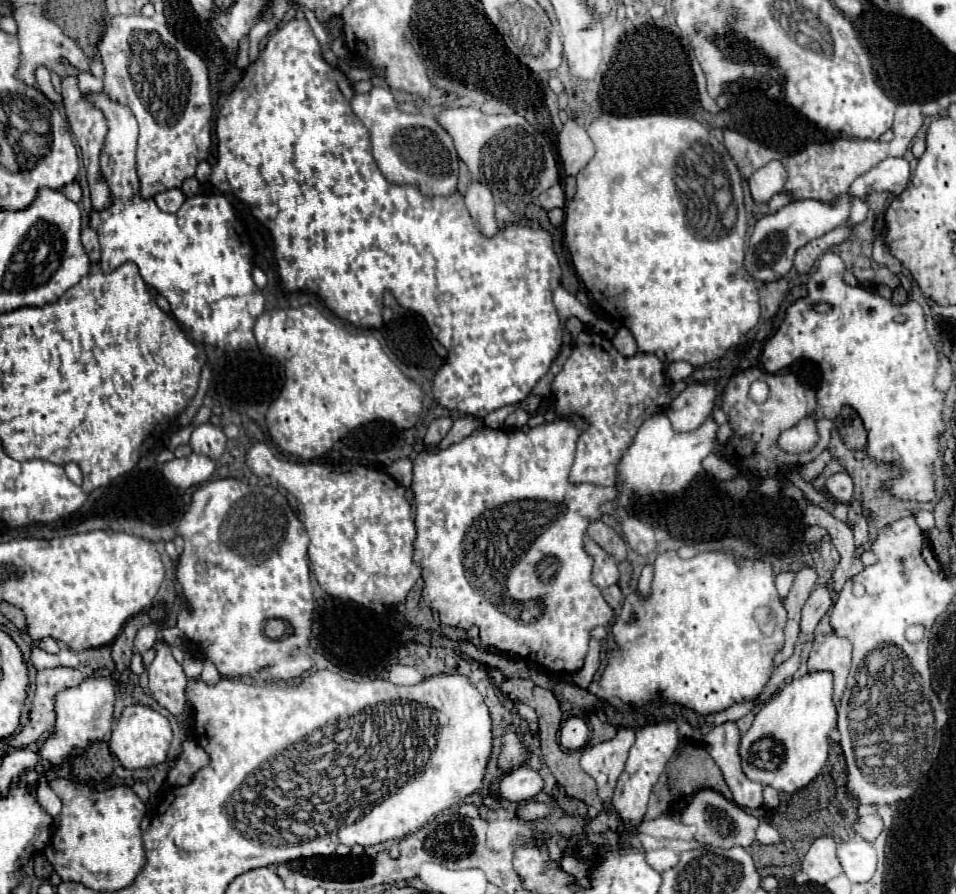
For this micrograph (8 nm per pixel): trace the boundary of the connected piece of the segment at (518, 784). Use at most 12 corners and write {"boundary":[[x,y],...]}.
{"boundary":[[532,768],[500,780],[500,796],[510,802],[540,794],[544,780]]}

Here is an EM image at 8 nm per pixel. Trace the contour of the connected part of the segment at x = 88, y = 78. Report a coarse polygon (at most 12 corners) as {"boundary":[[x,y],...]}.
{"boundary":[[80,74],[80,90],[100,92],[104,86],[102,78],[92,74]]}

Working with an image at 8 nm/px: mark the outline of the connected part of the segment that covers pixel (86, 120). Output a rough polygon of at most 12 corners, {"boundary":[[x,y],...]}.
{"boundary":[[76,78],[62,80],[66,116],[82,148],[92,206],[108,206],[98,156],[106,120],[78,90]]}

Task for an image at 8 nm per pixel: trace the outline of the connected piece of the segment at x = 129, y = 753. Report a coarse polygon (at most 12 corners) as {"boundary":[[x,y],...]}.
{"boundary":[[144,704],[122,710],[108,740],[126,770],[164,762],[170,722]]}

